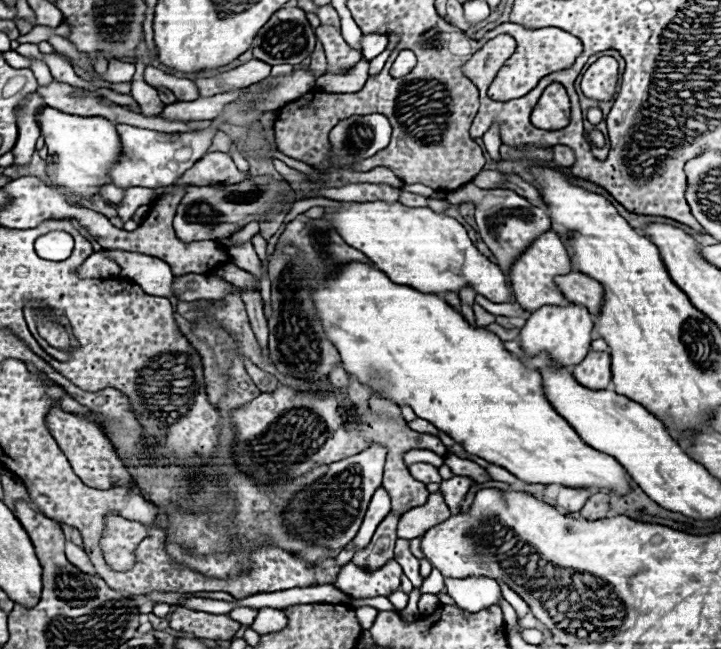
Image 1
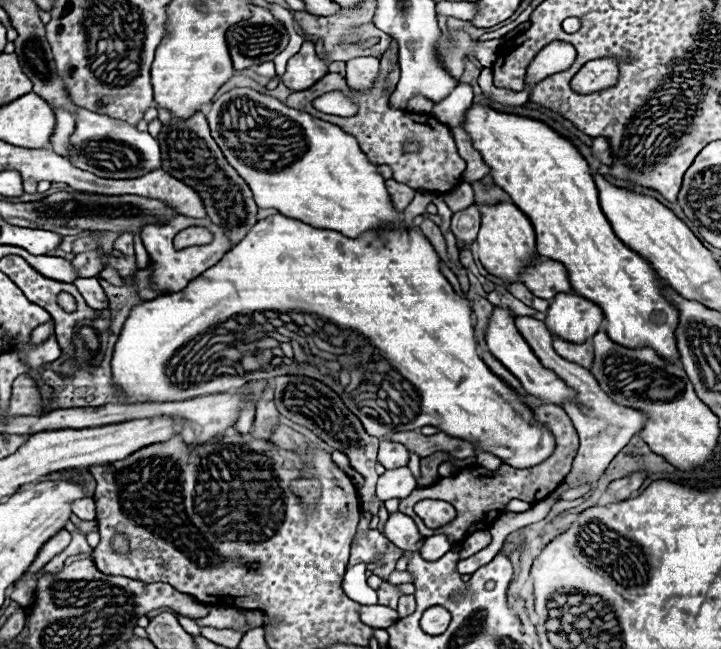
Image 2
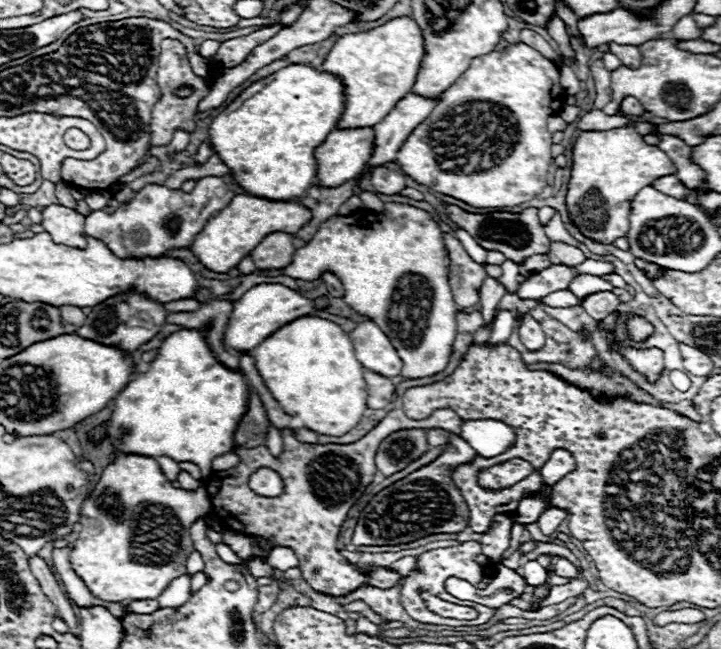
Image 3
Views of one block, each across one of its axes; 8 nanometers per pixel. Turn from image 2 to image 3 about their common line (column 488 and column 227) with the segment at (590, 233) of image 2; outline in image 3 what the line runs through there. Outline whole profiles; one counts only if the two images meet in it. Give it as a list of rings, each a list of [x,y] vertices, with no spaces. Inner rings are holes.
[[[292,64],[268,78],[262,78],[248,86],[224,112],[220,112],[208,130],[208,144],[230,168],[232,182],[244,188],[246,194],[286,202],[300,198],[316,176],[314,148],[324,142],[344,112],[344,90],[342,82],[330,74],[314,68]]]

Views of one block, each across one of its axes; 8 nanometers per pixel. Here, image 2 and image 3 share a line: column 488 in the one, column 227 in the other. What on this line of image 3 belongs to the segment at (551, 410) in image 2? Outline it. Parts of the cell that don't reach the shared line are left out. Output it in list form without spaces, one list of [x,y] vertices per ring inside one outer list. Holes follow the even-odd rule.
[[[430,378],[402,380],[396,386],[396,394],[394,394],[398,396],[396,408],[388,412],[386,418],[376,428],[372,428],[364,438],[352,444],[304,444],[304,442],[298,442],[290,430],[286,430],[286,444],[284,444],[282,456],[270,458],[272,470],[278,472],[284,482],[284,492],[280,496],[274,496],[274,498],[260,496],[248,486],[250,476],[258,468],[268,468],[268,448],[266,446],[258,446],[258,448],[234,446],[234,452],[240,456],[240,464],[230,470],[212,474],[206,482],[214,512],[230,530],[236,530],[248,536],[264,536],[264,538],[272,536],[278,546],[290,546],[300,560],[298,566],[302,568],[304,580],[314,590],[334,594],[334,596],[356,590],[364,582],[364,576],[354,572],[354,568],[346,562],[346,558],[340,556],[334,540],[340,534],[340,526],[346,520],[348,510],[362,496],[364,488],[372,482],[376,474],[374,456],[380,442],[388,434],[396,430],[406,430],[406,428],[424,428],[424,430],[442,428],[450,434],[460,434],[462,418],[454,410],[440,408],[440,410],[434,410],[424,420],[412,420],[404,414],[400,404],[400,396],[404,394],[404,390],[412,386],[430,384],[428,380]]]

